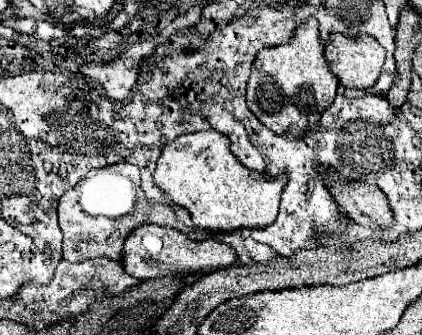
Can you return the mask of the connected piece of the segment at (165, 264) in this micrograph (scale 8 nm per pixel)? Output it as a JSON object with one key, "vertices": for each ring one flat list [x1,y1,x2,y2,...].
{"vertices":[[142,225,134,229,124,243,124,269,128,275,136,279,158,279,158,277,176,277,178,273,208,273,216,269,226,269,230,265,238,265,238,253,216,239,192,241,176,229,158,227,158,225]]}

